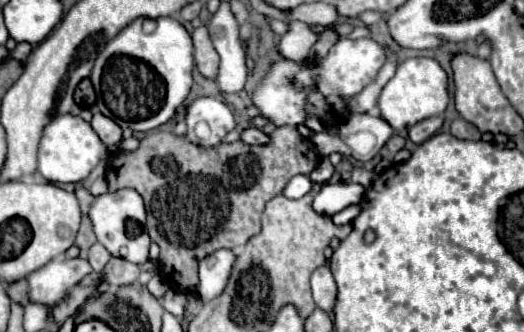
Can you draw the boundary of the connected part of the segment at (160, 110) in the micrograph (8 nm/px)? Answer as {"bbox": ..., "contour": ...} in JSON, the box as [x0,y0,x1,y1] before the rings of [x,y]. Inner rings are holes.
{"bbox":[90,17,194,133],"contour":[[[174,17],[157,19],[138,18],[126,25],[108,45],[100,51],[90,73],[90,81],[96,91],[96,107],[110,119],[114,119],[122,129],[132,129],[146,133],[166,123],[176,107],[188,97],[192,87],[192,69],[194,69],[194,45],[186,27]]]}

